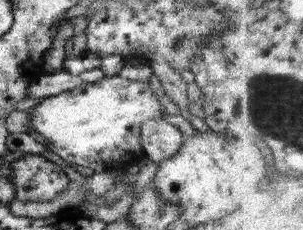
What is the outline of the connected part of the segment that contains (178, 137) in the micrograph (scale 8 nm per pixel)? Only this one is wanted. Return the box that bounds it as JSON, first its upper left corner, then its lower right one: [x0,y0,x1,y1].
[140,118,184,163]

